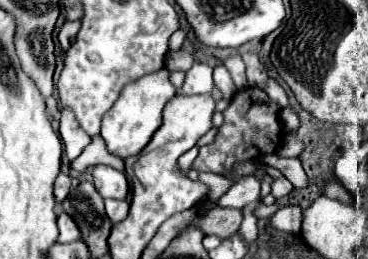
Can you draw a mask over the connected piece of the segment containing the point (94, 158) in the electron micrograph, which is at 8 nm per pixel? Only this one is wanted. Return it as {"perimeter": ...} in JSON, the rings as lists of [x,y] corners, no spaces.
{"perimeter":[[[97,135],[95,139],[91,139],[91,143],[87,145],[87,149],[71,163],[71,167],[73,167],[75,171],[83,173],[85,169],[95,167],[95,165],[101,165],[101,163],[111,165],[111,167],[115,167],[115,169],[119,169],[119,171],[125,169],[123,159],[119,159],[117,155],[111,155],[111,153],[107,151],[107,147],[105,147],[105,141]]]}

